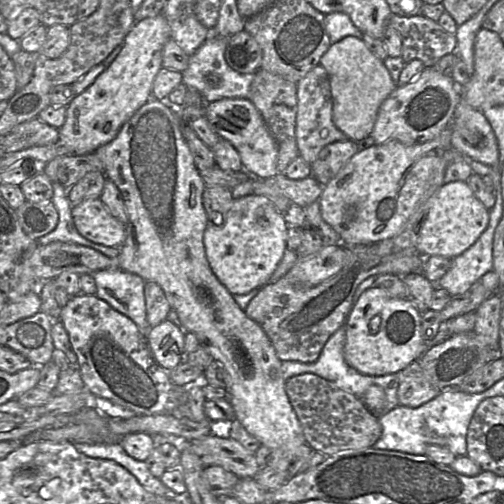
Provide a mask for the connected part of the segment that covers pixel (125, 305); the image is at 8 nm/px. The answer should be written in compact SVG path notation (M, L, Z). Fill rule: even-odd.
M118 268L99 270L91 275L97 287L95 295L130 318L147 338L151 326L146 314L146 281L136 274Z

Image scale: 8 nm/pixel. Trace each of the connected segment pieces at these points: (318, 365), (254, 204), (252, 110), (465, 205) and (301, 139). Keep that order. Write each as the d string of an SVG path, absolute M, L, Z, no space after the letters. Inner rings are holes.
M341 326L326 342L319 358L313 363L302 363L298 361L281 362L281 374L284 381L292 376L299 374L311 373L315 374L329 382L332 382L338 388L355 395L361 399L365 391L371 385L378 385L385 392L385 405L382 414L386 414L399 405L397 398L397 390L399 386L399 372L384 376L369 376L359 373L357 370L348 365L344 358L344 345L346 342L346 326Z
M247 195L234 199L225 222L222 225L209 222L205 229L203 243L207 260L215 276L233 296L247 294L269 282L286 250L287 231L286 221L268 197ZM260 216L265 218L261 224L258 223Z
M223 98L211 102L207 107L206 117L214 131L237 149L243 170L262 179L273 177L279 173L277 170L277 142L262 115L250 99Z
M466 181L442 185L430 199L430 208L416 234L416 249L423 257L453 259L471 247L489 224L490 210L474 195Z
M318 64L297 83L296 142L299 156L310 165L328 144L348 140L348 137L333 123L333 98L329 75Z

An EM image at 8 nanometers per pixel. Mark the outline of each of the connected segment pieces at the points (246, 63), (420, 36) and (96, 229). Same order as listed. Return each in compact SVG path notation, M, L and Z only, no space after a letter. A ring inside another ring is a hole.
M242 30L228 38L225 59L239 73L255 73L261 66L262 51L257 41Z
M391 14L388 25L400 35L400 57L405 63L417 59L425 68L432 68L441 57L457 51L455 34L446 32L437 22L421 14L411 17Z
M100 198L86 199L72 207L73 224L86 239L103 246L121 248L126 225L117 220Z

